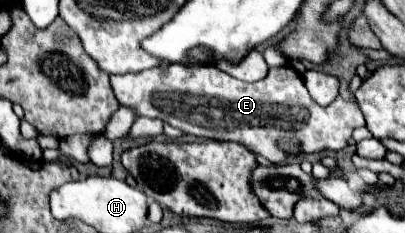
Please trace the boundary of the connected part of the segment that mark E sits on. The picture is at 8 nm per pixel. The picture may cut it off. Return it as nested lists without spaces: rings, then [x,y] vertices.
[[[170,65],[166,69],[154,67],[146,69],[142,73],[126,73],[126,75],[110,75],[110,83],[114,89],[116,99],[130,107],[138,117],[158,117],[172,127],[180,129],[186,135],[194,135],[200,139],[216,139],[216,141],[236,141],[244,145],[246,149],[270,159],[272,163],[284,163],[286,155],[274,145],[280,137],[296,137],[302,143],[302,149],[308,153],[320,153],[326,149],[340,151],[348,145],[348,139],[352,137],[352,131],[356,127],[364,125],[362,111],[356,103],[344,101],[342,97],[336,97],[328,107],[318,105],[312,101],[310,93],[306,91],[306,85],[296,69],[288,67],[272,67],[268,69],[268,75],[256,83],[240,81],[218,67],[182,67],[182,65]]]

